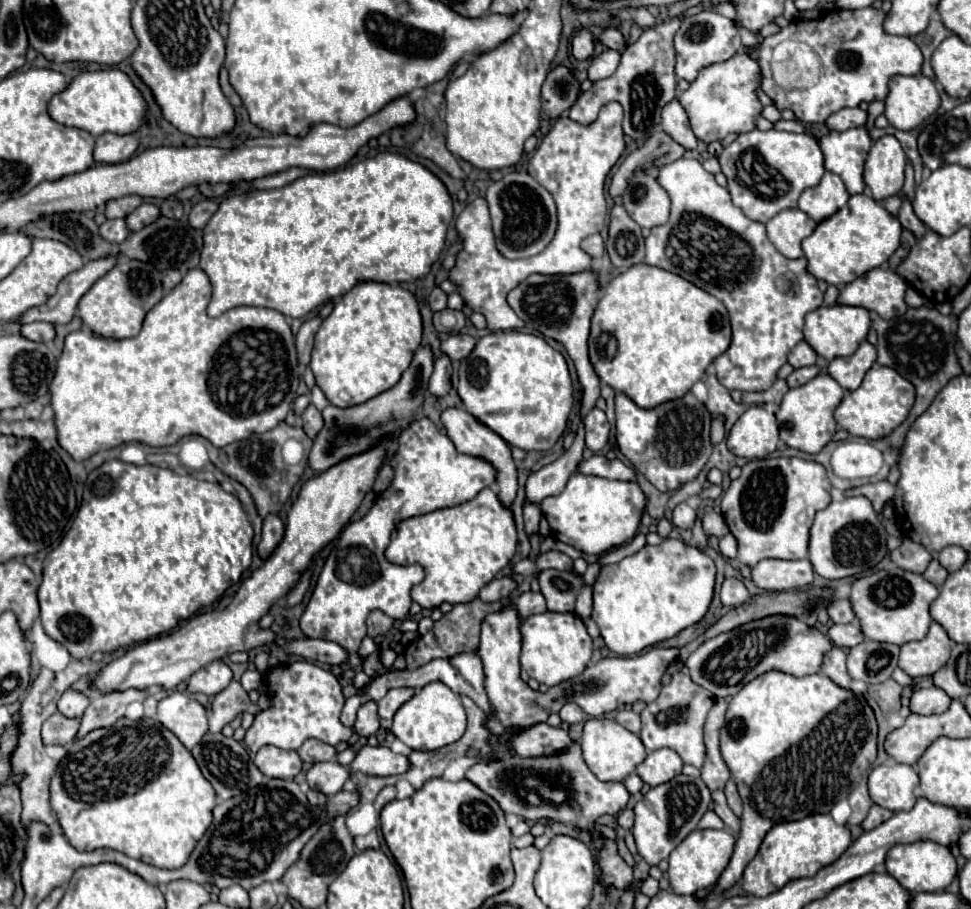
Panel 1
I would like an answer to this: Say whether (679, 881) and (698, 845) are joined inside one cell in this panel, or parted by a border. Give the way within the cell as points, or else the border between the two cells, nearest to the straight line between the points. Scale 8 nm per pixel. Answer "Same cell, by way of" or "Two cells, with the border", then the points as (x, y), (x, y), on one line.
Same cell, by way of (683, 884)

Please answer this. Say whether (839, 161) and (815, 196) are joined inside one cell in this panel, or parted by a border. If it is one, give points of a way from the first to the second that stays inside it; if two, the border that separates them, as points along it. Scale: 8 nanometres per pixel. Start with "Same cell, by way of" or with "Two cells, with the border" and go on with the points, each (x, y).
Two cells, with the border (825, 170), (841, 177), (848, 193), (853, 198)

